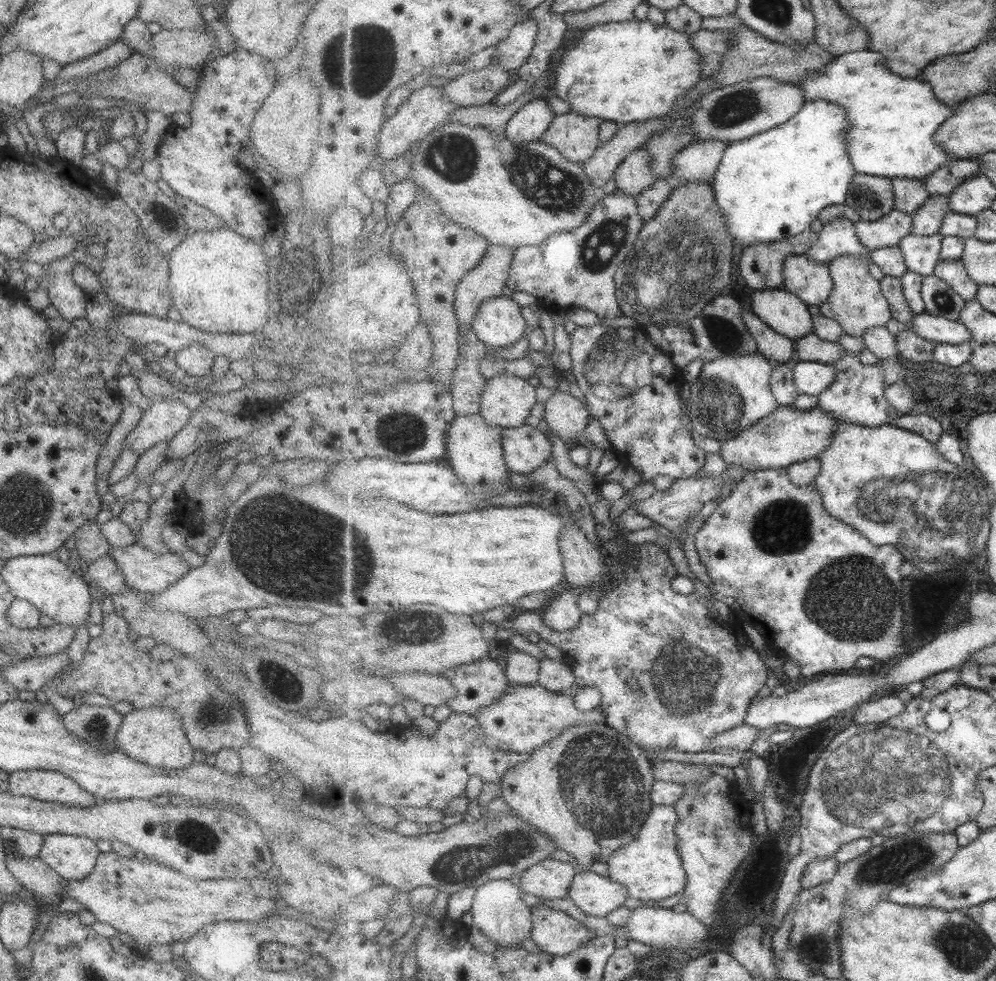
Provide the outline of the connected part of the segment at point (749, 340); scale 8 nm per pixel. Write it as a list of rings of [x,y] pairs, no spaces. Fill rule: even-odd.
[[[719,295],[694,319],[688,320],[686,323],[665,327],[663,329],[664,338],[671,343],[671,360],[676,360],[683,370],[695,358],[709,362],[725,355],[747,356],[759,352],[757,341],[749,333],[742,312],[741,304],[735,298]]]

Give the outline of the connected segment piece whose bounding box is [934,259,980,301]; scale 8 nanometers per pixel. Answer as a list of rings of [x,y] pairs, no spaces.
[[[959,259],[941,260],[937,263],[935,276],[944,280],[966,301],[978,297],[980,284],[977,284],[967,272],[966,265]]]

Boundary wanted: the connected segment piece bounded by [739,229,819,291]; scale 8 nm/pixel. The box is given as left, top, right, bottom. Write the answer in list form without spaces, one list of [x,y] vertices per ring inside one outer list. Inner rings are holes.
[[[807,229],[787,239],[746,246],[739,263],[741,275],[754,291],[783,289],[787,255],[806,253],[818,238],[817,233]]]

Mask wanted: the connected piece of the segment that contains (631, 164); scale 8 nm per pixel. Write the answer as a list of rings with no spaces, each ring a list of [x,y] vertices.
[[[642,148],[630,153],[615,173],[617,191],[638,198],[649,186],[653,186],[657,178],[650,160],[650,154]]]

